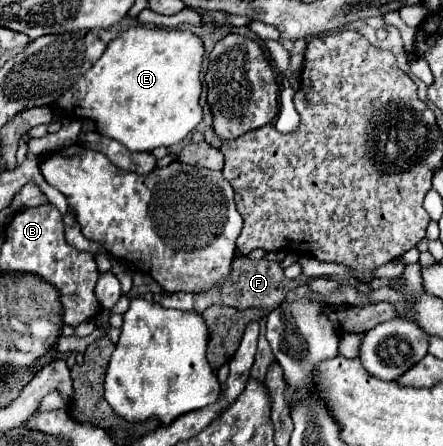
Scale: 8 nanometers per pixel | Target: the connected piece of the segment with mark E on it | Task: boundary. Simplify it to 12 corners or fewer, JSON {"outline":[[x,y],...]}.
{"outline":[[132,26],[56,100],[132,152],[202,120],[202,40]]}

